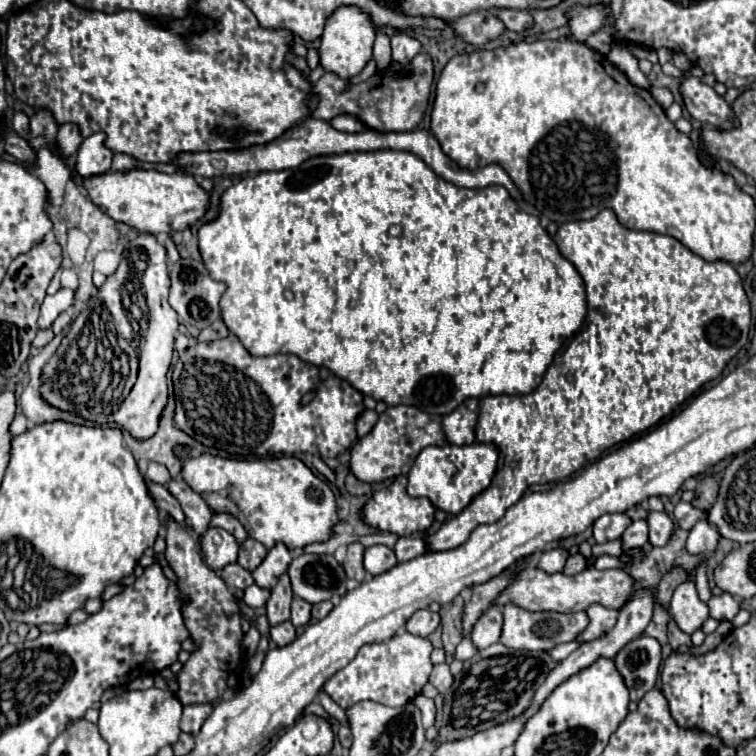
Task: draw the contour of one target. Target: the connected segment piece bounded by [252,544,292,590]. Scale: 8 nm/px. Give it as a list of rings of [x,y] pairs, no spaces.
[[[276,544],[272,550],[268,550],[268,556],[252,572],[252,576],[260,588],[272,590],[278,584],[278,578],[288,570],[290,562],[292,562],[290,550],[284,544]]]

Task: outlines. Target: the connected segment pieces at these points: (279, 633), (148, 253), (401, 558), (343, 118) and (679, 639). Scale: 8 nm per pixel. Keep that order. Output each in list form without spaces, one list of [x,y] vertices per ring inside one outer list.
[[[282,622],[270,630],[270,636],[276,646],[284,646],[296,638],[296,628],[292,626],[292,622]]]
[[[146,232],[138,234],[138,238],[130,242],[128,256],[120,262],[118,270],[106,278],[106,282],[98,290],[100,296],[96,296],[96,300],[100,300],[112,312],[116,332],[120,332],[120,336],[128,336],[128,340],[132,340],[134,330],[126,318],[120,290],[126,284],[134,284],[134,280],[140,282],[142,294],[146,296],[146,302],[148,302],[148,330],[142,336],[136,334],[136,342],[140,342],[140,376],[136,378],[132,392],[124,398],[124,404],[120,404],[120,408],[116,410],[116,416],[112,416],[110,422],[116,422],[118,426],[126,428],[136,440],[148,440],[156,434],[160,416],[162,416],[162,412],[166,408],[166,400],[168,400],[166,374],[168,374],[168,368],[172,362],[174,336],[178,332],[178,316],[172,310],[172,306],[168,304],[170,276],[168,276],[168,268],[166,268],[166,250],[162,244],[158,244],[156,236],[146,234]]]
[[[408,536],[408,538],[398,538],[398,542],[394,546],[394,552],[398,556],[398,562],[408,562],[408,560],[412,560],[416,556],[426,554],[428,548],[426,548],[426,540]]]
[[[340,114],[340,116],[334,116],[332,120],[330,120],[330,124],[336,128],[336,130],[340,130],[340,132],[364,132],[366,130],[366,126],[364,126],[364,122],[360,122],[356,116],[352,116],[352,114]]]
[[[670,620],[670,624],[668,624],[668,644],[672,646],[672,650],[676,650],[678,646],[688,646],[688,648],[694,646],[692,640],[690,640],[690,636],[684,634],[684,632],[676,626],[674,620]]]

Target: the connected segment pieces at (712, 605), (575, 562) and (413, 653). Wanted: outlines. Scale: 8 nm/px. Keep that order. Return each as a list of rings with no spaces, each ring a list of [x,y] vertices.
[[[722,594],[722,596],[712,596],[708,600],[708,608],[710,608],[712,618],[732,620],[740,610],[740,602],[732,594]]]
[[[570,556],[568,562],[566,562],[566,566],[564,566],[564,574],[572,576],[572,574],[582,572],[584,568],[586,568],[586,560],[582,556]]]
[[[410,632],[396,634],[390,638],[390,642],[380,644],[364,644],[354,660],[338,670],[324,686],[322,690],[344,710],[348,710],[352,704],[360,700],[374,700],[390,706],[404,706],[412,702],[422,686],[428,682],[428,676],[432,672],[430,662],[432,644],[426,638],[414,636]]]

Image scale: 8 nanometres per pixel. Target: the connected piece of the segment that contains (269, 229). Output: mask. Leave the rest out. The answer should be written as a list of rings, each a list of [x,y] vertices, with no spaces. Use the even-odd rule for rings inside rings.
[[[370,150],[370,152],[344,152],[344,154],[330,154],[330,156],[314,156],[308,158],[302,166],[294,168],[294,170],[280,170],[280,172],[260,172],[256,176],[246,176],[242,178],[238,184],[230,186],[220,200],[220,214],[214,222],[208,222],[206,226],[202,226],[198,230],[198,244],[200,244],[200,254],[204,264],[210,270],[210,276],[214,280],[220,280],[228,286],[228,290],[222,296],[222,320],[226,322],[228,330],[232,334],[236,334],[240,338],[240,342],[248,348],[248,352],[252,352],[252,356],[270,356],[270,354],[296,354],[300,356],[300,360],[308,362],[308,364],[316,364],[316,366],[328,366],[330,364],[330,372],[334,372],[336,376],[340,376],[342,380],[348,380],[358,392],[372,396],[374,400],[384,400],[388,406],[396,406],[396,404],[412,404],[416,408],[420,408],[422,412],[428,414],[436,414],[436,416],[446,416],[448,412],[452,412],[454,408],[458,408],[466,398],[480,398],[480,396],[488,396],[488,394],[528,394],[534,392],[548,368],[548,364],[552,362],[552,356],[556,354],[556,350],[564,344],[566,338],[570,338],[584,322],[587,316],[587,300],[586,292],[584,292],[584,280],[582,276],[576,272],[574,264],[570,260],[566,260],[560,250],[556,248],[554,240],[548,236],[548,232],[540,226],[540,220],[534,214],[526,214],[518,208],[518,204],[510,198],[508,190],[502,186],[486,186],[486,188],[460,188],[452,182],[446,182],[444,178],[440,178],[438,174],[434,174],[434,170],[416,154],[412,152],[400,152],[400,150]],[[392,224],[402,226],[402,238],[392,238],[388,234],[388,228]]]

